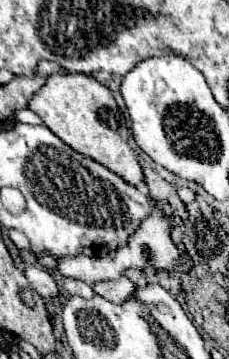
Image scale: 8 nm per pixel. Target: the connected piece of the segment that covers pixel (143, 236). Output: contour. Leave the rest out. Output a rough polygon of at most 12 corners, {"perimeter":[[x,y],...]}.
{"perimeter":[[155,207],[123,247],[63,257],[59,271],[89,285],[127,269],[173,273],[173,217]]}

